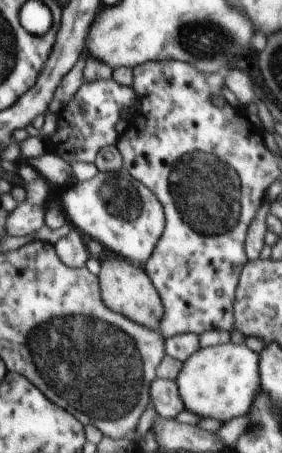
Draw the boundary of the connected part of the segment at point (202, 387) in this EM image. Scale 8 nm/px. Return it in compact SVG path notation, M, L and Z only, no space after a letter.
M217 344L200 348L181 368L176 379L185 409L202 416L229 422L246 416L260 388L259 356L244 344Z

